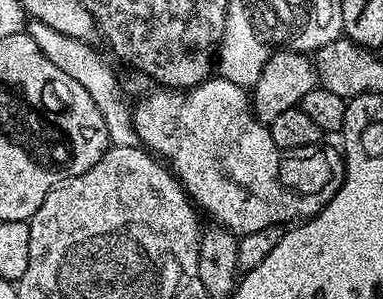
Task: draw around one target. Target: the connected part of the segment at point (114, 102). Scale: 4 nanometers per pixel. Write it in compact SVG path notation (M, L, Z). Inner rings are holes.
M35 20L29 23L28 33L48 60L53 61L58 68L62 69L62 72L73 77L82 88L86 89L86 92L90 93L91 99L98 105L103 120L106 122L109 141L113 145L129 145L132 140L129 134L131 131L131 103L126 102L117 76L106 63L102 62L101 56L94 50L96 48L91 43L64 36L62 32L57 32L49 25ZM122 132L127 132L129 136L120 134Z

